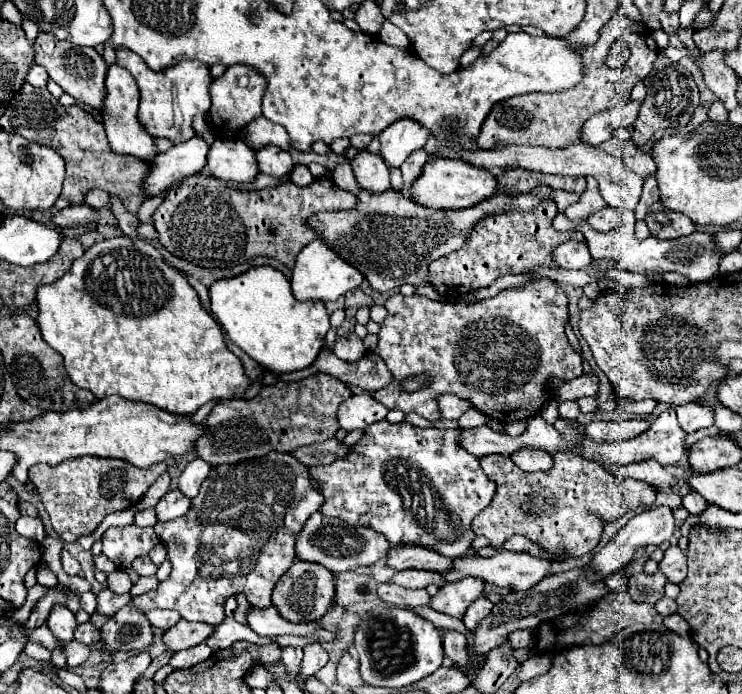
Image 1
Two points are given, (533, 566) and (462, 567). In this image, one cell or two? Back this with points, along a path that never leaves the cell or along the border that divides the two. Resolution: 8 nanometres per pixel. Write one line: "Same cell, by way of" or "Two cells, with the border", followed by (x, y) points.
Same cell, by way of (514, 561)

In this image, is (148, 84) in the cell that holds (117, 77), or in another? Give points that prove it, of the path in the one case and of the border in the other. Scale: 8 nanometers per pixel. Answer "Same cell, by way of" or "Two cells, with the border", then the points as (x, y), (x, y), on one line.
Two cells, with the border (116, 64), (127, 69), (136, 80), (140, 94), (137, 118), (140, 120), (141, 126), (144, 126), (145, 130), (155, 140)

